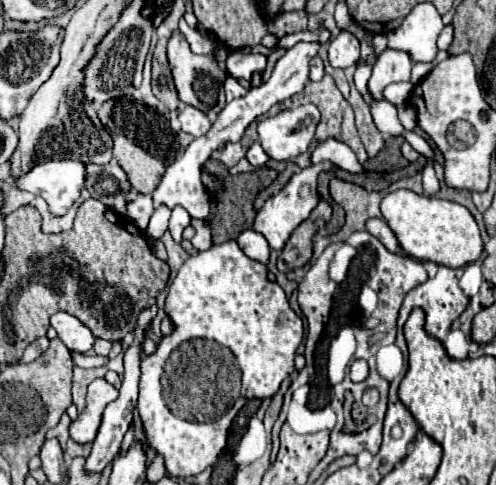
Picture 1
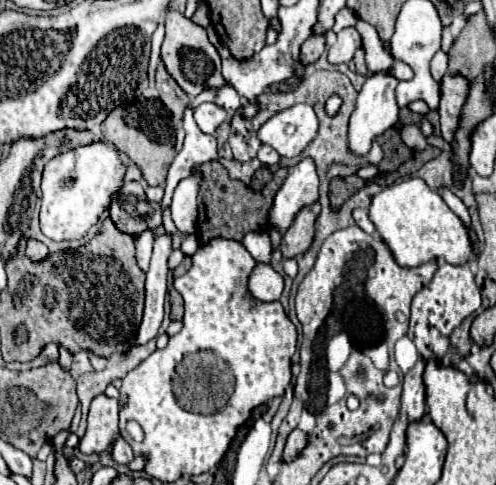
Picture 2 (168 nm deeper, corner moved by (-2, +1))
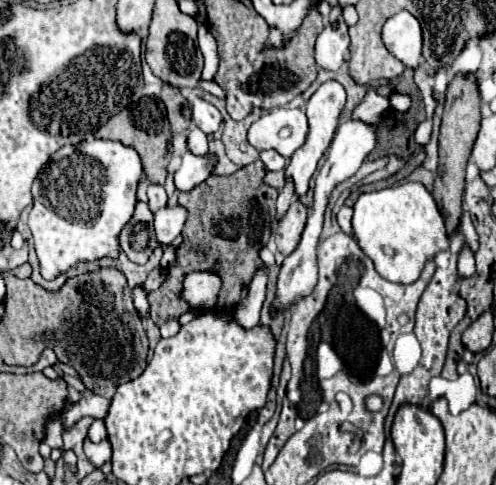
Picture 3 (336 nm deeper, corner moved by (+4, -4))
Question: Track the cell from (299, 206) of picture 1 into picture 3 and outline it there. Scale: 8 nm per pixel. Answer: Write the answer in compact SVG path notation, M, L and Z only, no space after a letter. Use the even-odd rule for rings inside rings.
M338 81L322 83L306 103L306 115L308 115L308 125L310 125L308 135L306 135L306 143L292 155L292 159L290 159L288 167L286 167L286 177L294 179L298 197L308 191L310 177L314 175L314 171L318 167L318 161L324 155L324 151L330 147L330 141L332 141L334 131L338 127L338 117L340 117L340 111L344 109L344 103L346 103L346 91Z

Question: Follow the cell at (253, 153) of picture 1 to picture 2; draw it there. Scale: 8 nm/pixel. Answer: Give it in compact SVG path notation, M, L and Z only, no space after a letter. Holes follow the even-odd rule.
M260 146L260 150L258 150L258 160L260 160L262 164L266 164L266 166L274 166L274 164L280 162L280 154L278 154L274 148L270 148L270 146Z

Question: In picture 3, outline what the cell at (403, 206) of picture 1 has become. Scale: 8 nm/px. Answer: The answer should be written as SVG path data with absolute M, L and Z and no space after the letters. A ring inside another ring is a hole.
M410 181L380 191L360 193L354 203L352 231L356 243L364 255L372 259L376 271L384 279L402 285L414 283L420 277L424 263L450 245L444 219L436 207L434 197L422 183Z

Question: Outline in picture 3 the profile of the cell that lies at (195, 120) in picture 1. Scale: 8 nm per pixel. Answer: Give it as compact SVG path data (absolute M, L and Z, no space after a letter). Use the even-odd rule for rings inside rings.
M194 97L192 99L192 123L198 129L202 129L206 135L210 135L218 131L222 123L222 115L212 103L204 101L202 97Z

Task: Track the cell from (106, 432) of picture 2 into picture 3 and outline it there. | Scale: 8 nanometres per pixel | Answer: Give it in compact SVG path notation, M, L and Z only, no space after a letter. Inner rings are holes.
M84 441L84 453L88 457L88 461L94 465L94 467L102 467L106 461L110 461L112 457L112 449L108 445L108 441L102 441L102 443L92 443L92 441Z

